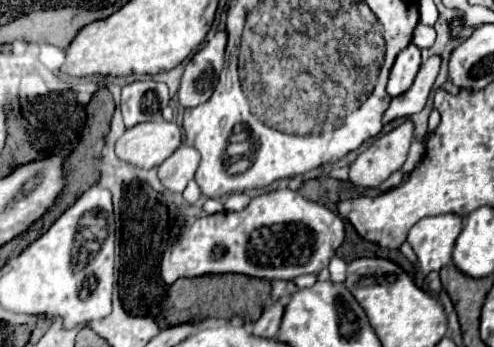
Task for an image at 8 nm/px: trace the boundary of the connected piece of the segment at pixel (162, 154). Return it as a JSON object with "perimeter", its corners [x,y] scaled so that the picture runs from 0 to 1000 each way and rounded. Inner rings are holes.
{"perimeter":[[[352,349],[283,354],[235,406],[235,447],[287,487],[320,481],[368,418],[368,372]]]}

